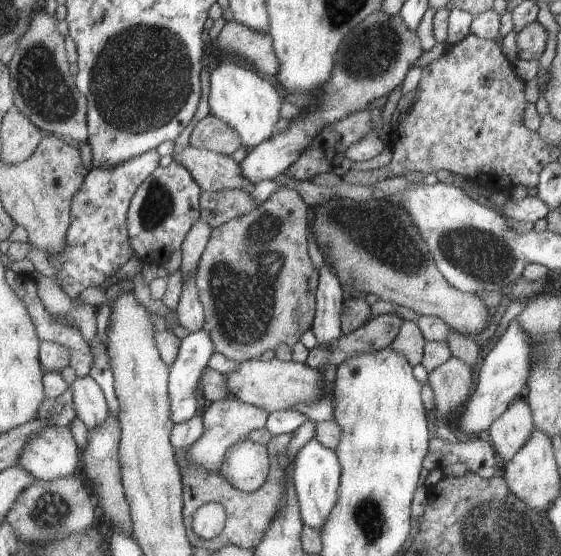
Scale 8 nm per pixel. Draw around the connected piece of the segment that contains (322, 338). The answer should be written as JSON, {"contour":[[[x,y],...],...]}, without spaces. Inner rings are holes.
{"contour":[[[324,260],[320,268],[320,284],[318,287],[318,311],[312,332],[318,344],[331,344],[341,338],[342,313],[344,312],[345,294],[343,284],[333,272],[333,266]]]}

